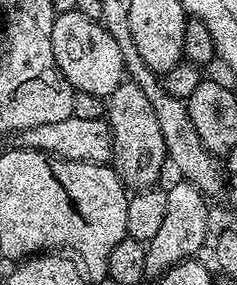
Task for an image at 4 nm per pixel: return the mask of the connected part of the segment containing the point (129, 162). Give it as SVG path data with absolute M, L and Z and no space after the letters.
M125 79L114 94L106 97L106 119L112 131L111 163L121 180L132 190L157 187L164 166L169 163L168 152L158 117L141 87Z

